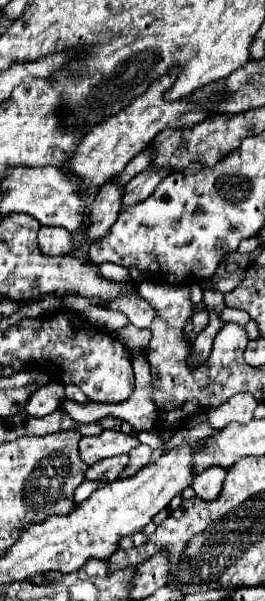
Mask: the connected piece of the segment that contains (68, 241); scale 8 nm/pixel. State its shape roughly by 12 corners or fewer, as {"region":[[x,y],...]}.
{"region":[[42,227],[38,243],[46,255],[68,255],[74,237],[64,227]]}

